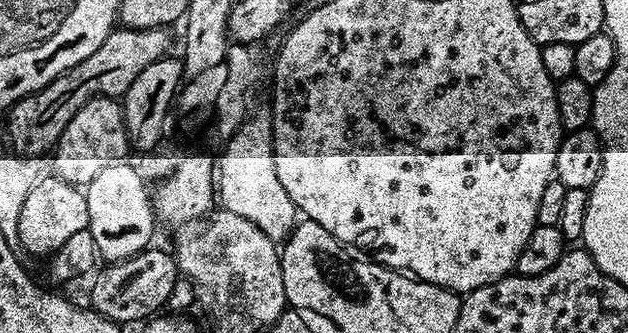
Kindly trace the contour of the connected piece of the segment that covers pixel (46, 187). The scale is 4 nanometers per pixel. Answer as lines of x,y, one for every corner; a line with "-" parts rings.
57,176
39,177
21,209
19,220
19,247
30,254
53,255
59,246
87,229
88,204
85,193

